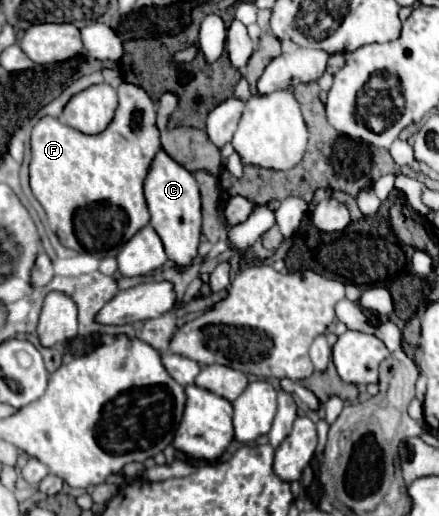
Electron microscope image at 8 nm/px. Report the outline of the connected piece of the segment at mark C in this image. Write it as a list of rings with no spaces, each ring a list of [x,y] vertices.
[[[162,148],[154,156],[148,176],[144,180],[144,196],[150,208],[150,226],[162,238],[166,248],[166,256],[186,266],[198,255],[198,242],[200,242],[200,226],[202,226],[202,208],[200,208],[200,192],[194,180],[194,174],[174,162]]]

